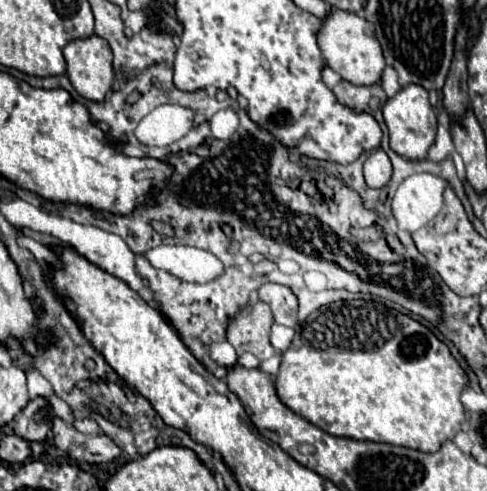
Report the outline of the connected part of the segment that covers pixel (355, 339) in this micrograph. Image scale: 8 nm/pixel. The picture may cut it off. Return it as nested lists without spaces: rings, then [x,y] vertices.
[[[373,300],[333,302],[329,306],[321,306],[319,310],[315,310],[305,320],[305,324],[301,324],[299,332],[293,338],[293,346],[281,354],[281,366],[275,376],[275,390],[277,390],[279,400],[285,406],[289,406],[293,412],[297,412],[299,416],[309,420],[311,424],[319,426],[321,430],[325,430],[333,436],[343,436],[343,438],[353,438],[353,440],[369,440],[369,442],[385,442],[385,444],[393,444],[393,446],[415,448],[421,452],[435,452],[441,446],[441,442],[451,440],[461,430],[461,422],[465,418],[465,408],[459,402],[459,394],[465,386],[467,386],[467,376],[459,368],[455,358],[449,354],[449,348],[443,342],[439,342],[425,326],[421,326],[413,318],[409,318],[397,310],[389,310],[381,302],[373,302]]]

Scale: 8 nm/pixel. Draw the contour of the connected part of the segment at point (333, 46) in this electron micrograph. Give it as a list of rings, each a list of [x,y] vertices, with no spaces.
[[[335,10],[331,16],[323,18],[323,28],[317,34],[317,38],[319,38],[319,48],[327,66],[331,66],[343,80],[355,86],[373,86],[381,82],[383,70],[387,66],[385,56],[375,38],[373,24],[367,22],[363,16]]]

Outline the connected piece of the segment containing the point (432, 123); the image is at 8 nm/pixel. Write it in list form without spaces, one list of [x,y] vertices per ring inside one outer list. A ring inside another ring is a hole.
[[[409,84],[395,98],[389,98],[387,104],[383,106],[383,118],[389,130],[389,142],[391,142],[393,152],[401,154],[403,158],[415,160],[415,162],[427,158],[427,152],[435,142],[437,118],[429,104],[429,94],[423,86]]]

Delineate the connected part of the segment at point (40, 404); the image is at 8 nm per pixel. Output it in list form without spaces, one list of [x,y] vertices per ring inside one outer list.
[[[45,398],[31,400],[15,418],[13,432],[27,442],[43,442],[51,430],[53,412]]]

